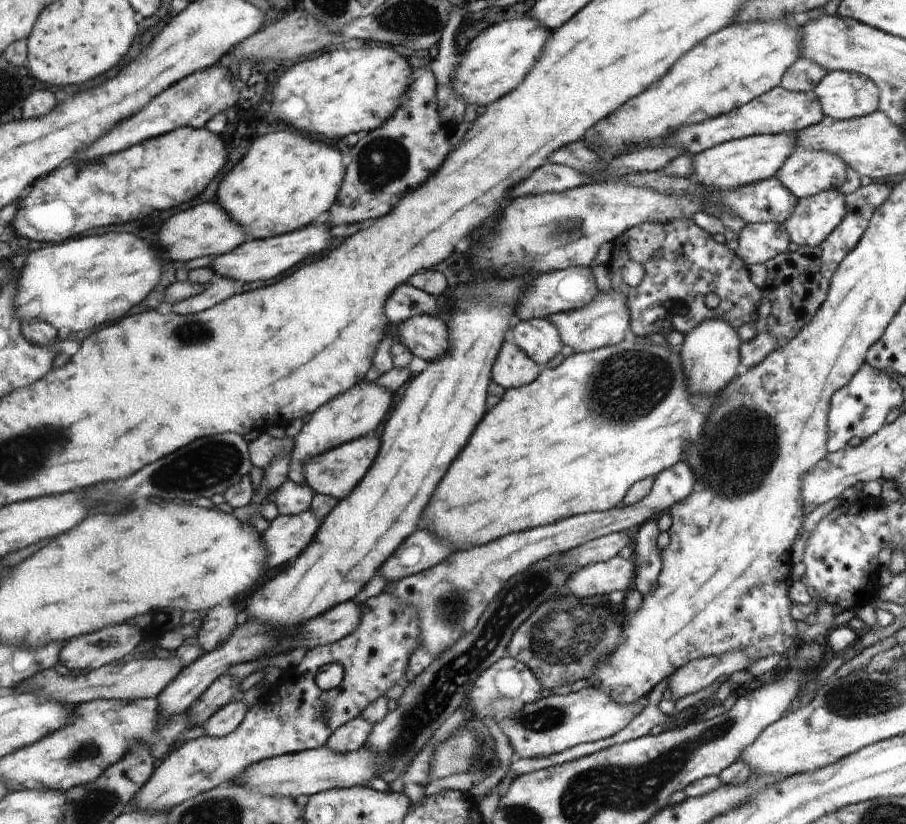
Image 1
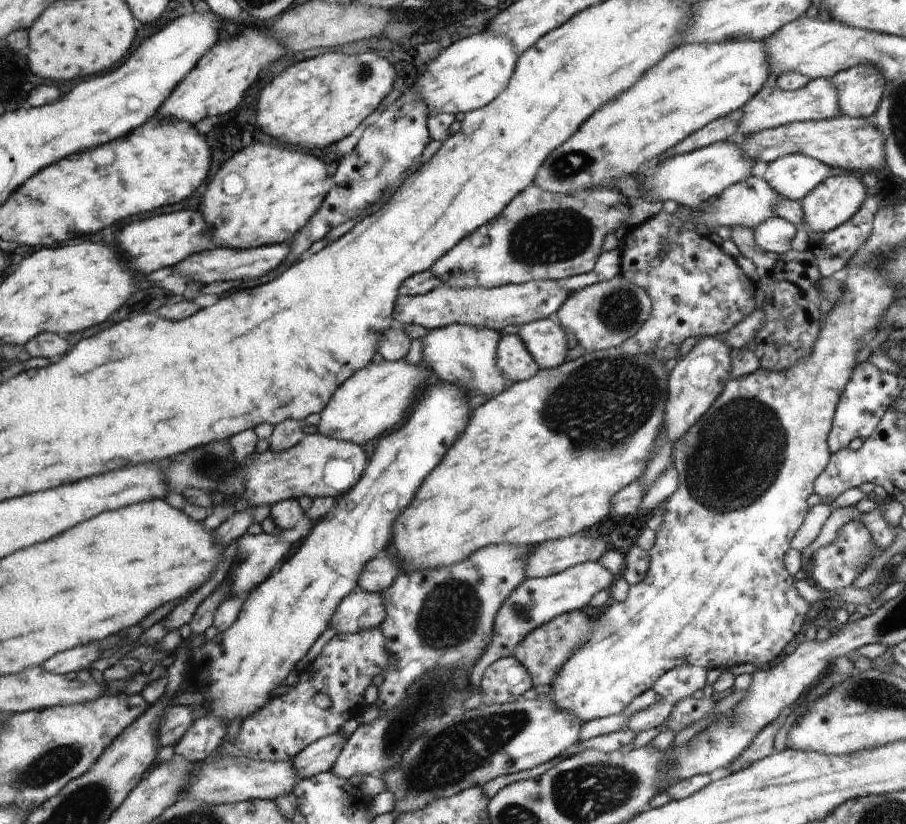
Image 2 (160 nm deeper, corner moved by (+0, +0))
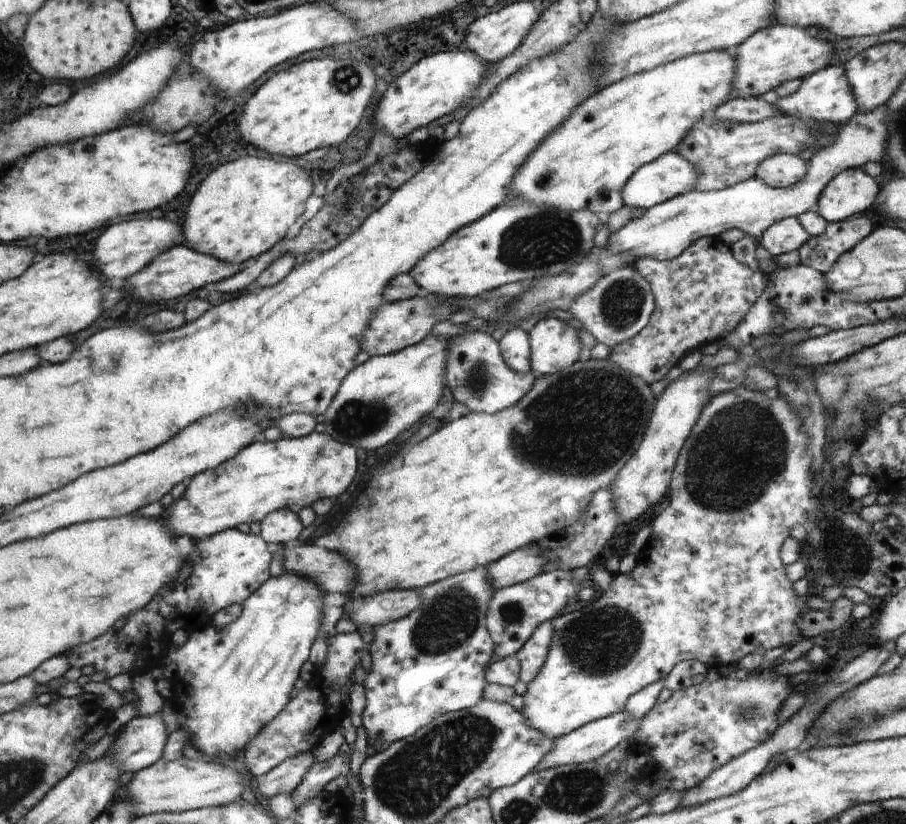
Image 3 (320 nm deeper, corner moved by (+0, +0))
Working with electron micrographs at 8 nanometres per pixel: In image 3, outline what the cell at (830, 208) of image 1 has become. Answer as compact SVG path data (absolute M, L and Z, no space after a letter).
M846 168L822 190L815 211L828 223L865 214L876 202L881 186L861 168Z

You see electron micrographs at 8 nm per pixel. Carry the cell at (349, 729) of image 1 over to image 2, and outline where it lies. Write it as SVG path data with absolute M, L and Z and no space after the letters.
M337 731L334 735L326 736L317 743L310 744L300 755L294 756L291 761L298 768L298 776L308 779L330 771L340 758L346 743L349 742L348 738L350 736Z

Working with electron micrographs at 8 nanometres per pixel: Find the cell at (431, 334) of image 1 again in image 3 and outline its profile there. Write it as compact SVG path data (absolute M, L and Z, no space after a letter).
M466 332L448 338L448 344L450 348L446 360L445 383L450 387L454 398L466 405L470 412L495 414L514 407L538 380L538 374L532 370L522 374L514 372L505 364L497 335L487 332Z

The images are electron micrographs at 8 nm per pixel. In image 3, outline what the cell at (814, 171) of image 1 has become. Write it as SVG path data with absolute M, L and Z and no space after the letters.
M778 153L758 166L755 178L771 188L787 188L800 183L808 172L808 162L798 155Z

